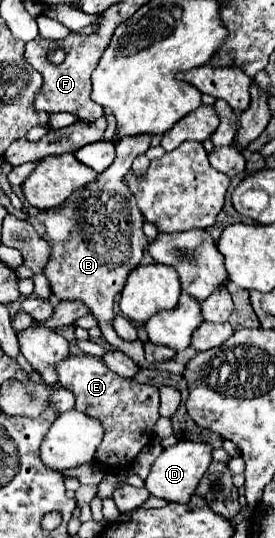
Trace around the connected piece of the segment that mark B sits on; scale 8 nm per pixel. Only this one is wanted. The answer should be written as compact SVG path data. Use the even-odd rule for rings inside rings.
M143 134L143 138L117 140L115 162L105 172L101 172L95 182L71 194L71 198L67 198L67 202L53 212L53 216L59 216L59 218L71 218L71 228L65 238L53 238L51 234L47 234L45 224L41 220L41 212L39 216L27 218L27 220L33 224L37 234L41 234L41 238L51 242L51 256L45 266L45 276L51 284L53 294L61 300L79 300L79 302L83 300L89 312L97 318L105 342L121 350L123 354L127 354L137 366L181 374L185 368L183 364L177 364L175 360L171 360L171 362L153 366L145 360L143 346L139 342L123 342L111 328L111 322L117 316L113 312L115 296L123 290L127 274L139 266L143 258L143 250L149 244L147 236L143 234L143 214L135 204L135 196L123 184L123 176L131 170L133 158L149 150L151 138L153 138L151 134Z

